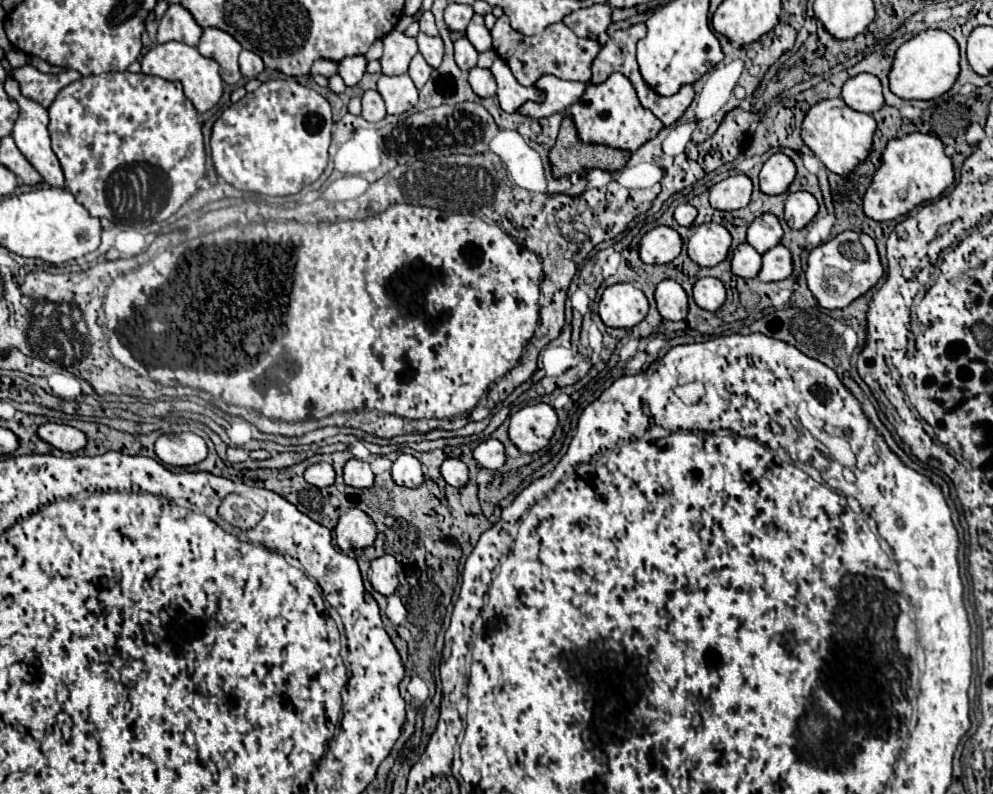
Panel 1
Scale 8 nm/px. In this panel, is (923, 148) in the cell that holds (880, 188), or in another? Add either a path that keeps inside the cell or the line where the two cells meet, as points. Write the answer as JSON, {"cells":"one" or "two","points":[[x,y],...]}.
{"cells":"one","points":[[905,172]]}

